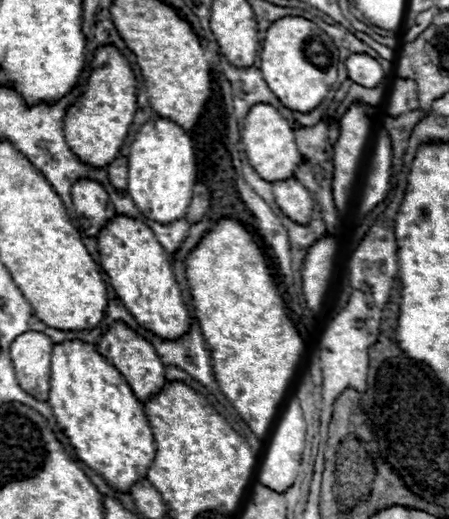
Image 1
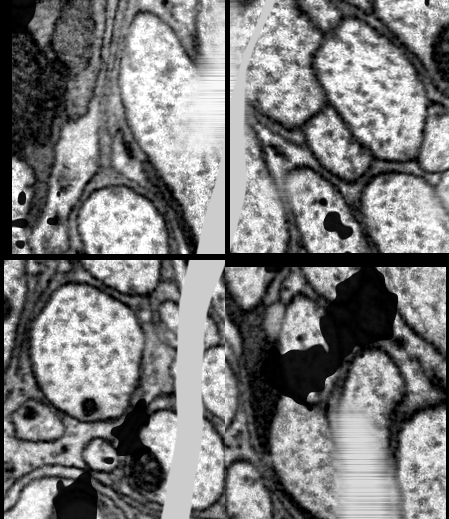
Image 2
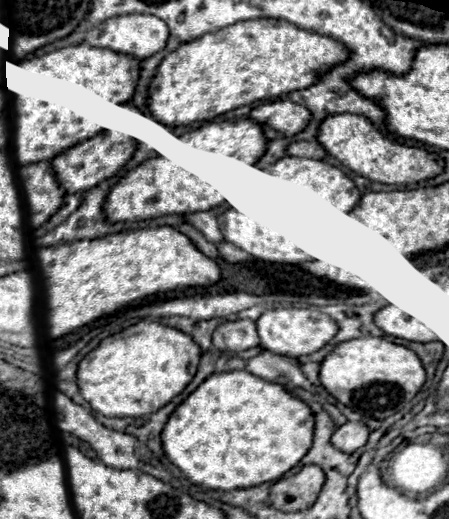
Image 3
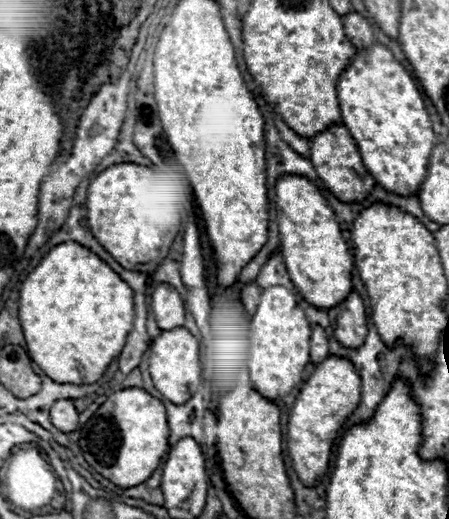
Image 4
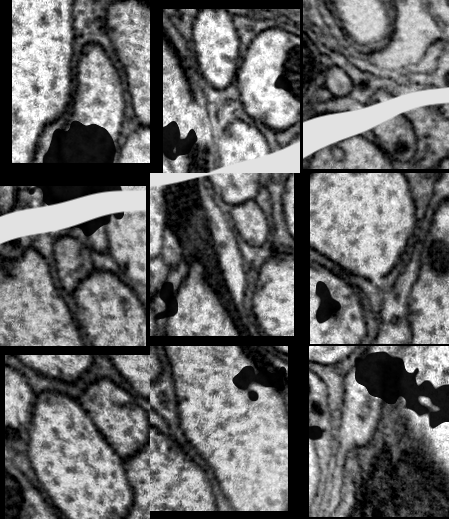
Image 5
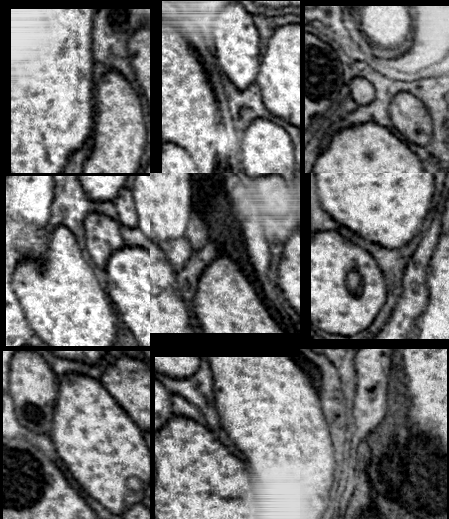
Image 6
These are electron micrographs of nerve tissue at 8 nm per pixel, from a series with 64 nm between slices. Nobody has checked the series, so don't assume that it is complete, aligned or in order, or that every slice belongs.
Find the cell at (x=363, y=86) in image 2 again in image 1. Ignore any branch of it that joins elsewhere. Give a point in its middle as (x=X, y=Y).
(x=107, y=423)

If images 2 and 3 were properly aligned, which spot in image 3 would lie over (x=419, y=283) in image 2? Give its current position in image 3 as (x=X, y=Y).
(x=280, y=60)

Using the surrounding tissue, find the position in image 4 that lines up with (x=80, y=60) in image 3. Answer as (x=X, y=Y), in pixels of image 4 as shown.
(x=419, y=144)

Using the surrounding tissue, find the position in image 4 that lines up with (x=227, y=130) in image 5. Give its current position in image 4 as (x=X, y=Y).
(x=187, y=392)

